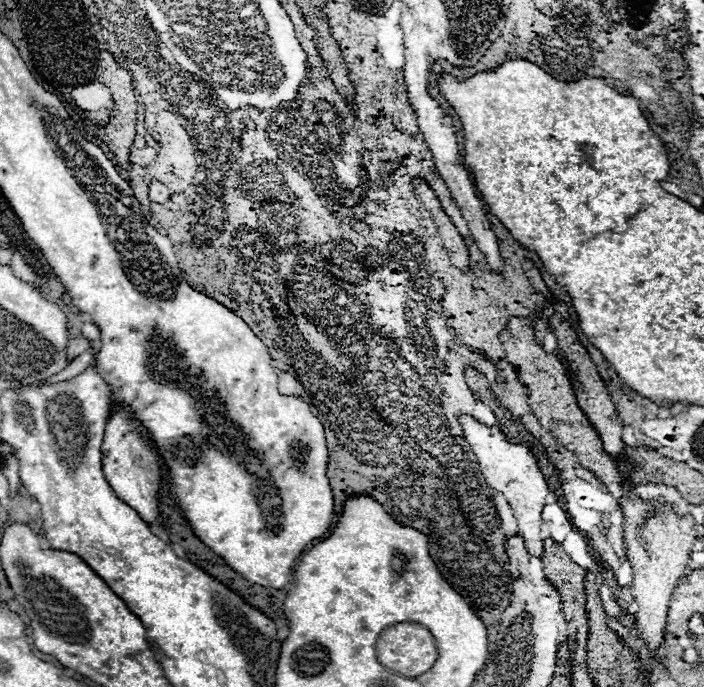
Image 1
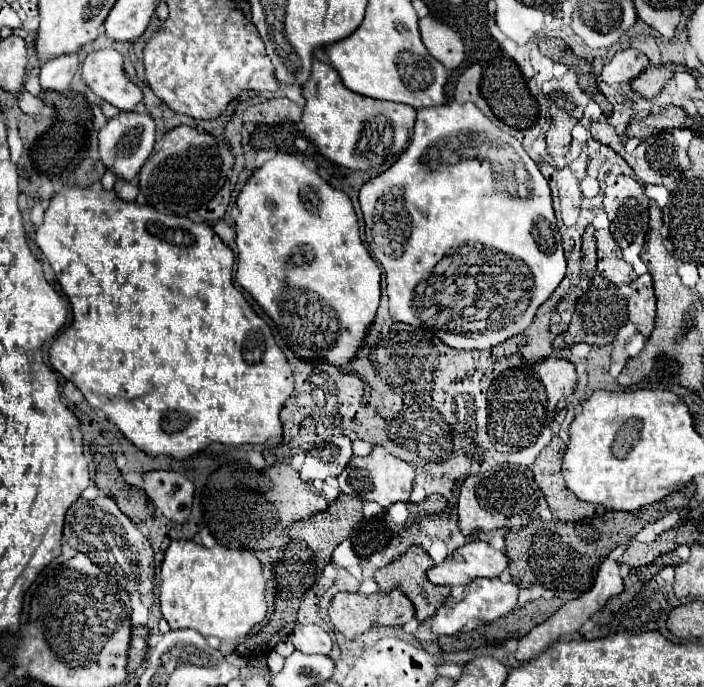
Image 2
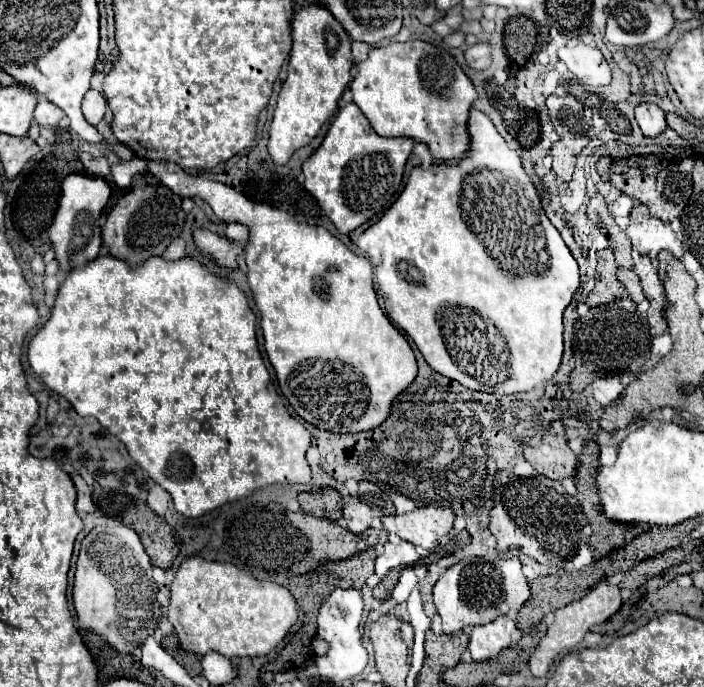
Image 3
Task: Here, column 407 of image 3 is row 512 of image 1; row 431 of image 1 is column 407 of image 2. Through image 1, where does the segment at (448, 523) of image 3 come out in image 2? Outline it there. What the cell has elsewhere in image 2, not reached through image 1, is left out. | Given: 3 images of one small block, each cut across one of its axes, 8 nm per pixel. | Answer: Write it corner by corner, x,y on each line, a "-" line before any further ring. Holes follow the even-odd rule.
374,446
372,452
364,458
354,456
346,464
342,474
338,476
338,484
340,484
342,492
358,496
362,500
372,500
372,502
380,504
382,508
388,508
394,502
408,502
412,482
414,482
414,468
408,462
392,456
382,446

